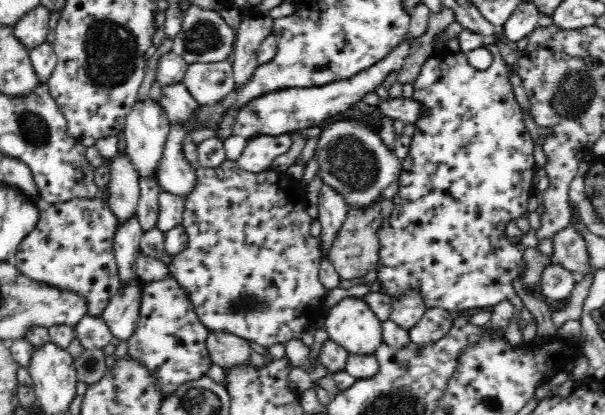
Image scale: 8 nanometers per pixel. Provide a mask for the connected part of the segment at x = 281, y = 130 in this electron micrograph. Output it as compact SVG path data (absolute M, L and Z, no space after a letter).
M412 39L408 44L399 44L394 51L390 52L390 55L386 55L386 59L383 59L381 63L370 67L370 70L362 71L350 79L344 81L336 81L334 83L327 83L326 85L320 87L303 87L303 88L290 88L290 89L281 89L269 91L266 93L261 93L252 99L249 99L241 108L236 116L236 121L232 127L232 132L230 137L226 138L226 141L223 141L223 146L225 149L226 159L237 161L237 159L242 155L246 144L251 139L256 139L261 136L277 136L290 134L297 129L304 129L307 127L318 126L328 117L334 117L338 113L348 109L355 101L360 100L362 95L368 93L368 91L374 91L374 87L381 83L386 77L386 74L389 74L392 71L399 72L402 69L402 65L408 54L411 53L409 50L410 44L413 42Z

